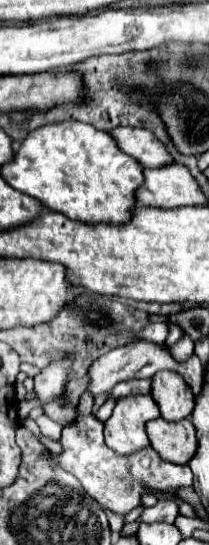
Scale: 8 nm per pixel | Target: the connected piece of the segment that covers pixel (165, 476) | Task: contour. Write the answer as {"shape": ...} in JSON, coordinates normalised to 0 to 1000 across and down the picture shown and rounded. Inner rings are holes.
{"shape":[[[368,761],[368,772],[301,783],[292,802],[292,831],[206,831],[254,853],[349,868],[407,905],[455,916],[502,938],[541,938],[560,945],[608,945],[627,934],[675,927],[684,905],[809,905],[837,908],[876,894],[923,890],[923,868],[904,853],[837,853],[780,846],[722,820],[684,824],[684,831],[636,831],[636,839],[560,839],[498,809],[498,776],[455,772],[445,761]]]}

